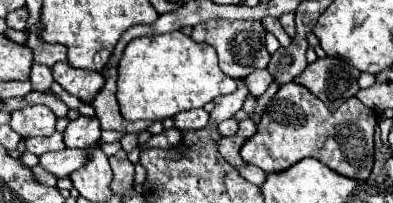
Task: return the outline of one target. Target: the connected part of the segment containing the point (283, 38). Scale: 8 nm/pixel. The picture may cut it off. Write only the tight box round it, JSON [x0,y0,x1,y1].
[262,17,292,47]

